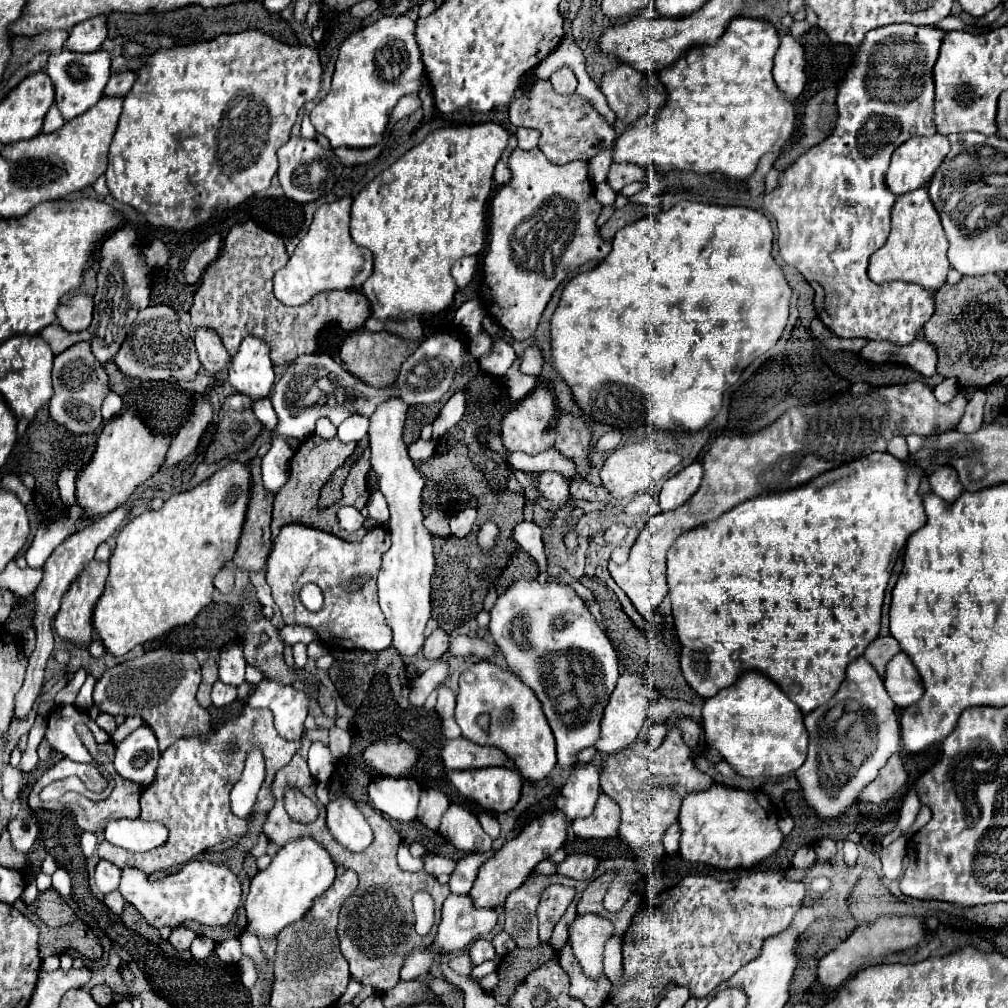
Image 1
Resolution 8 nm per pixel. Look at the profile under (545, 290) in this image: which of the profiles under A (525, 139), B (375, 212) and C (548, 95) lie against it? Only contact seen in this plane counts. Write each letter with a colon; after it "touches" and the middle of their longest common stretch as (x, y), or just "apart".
A: touches (527, 149)
B: touches (487, 225)
C: touches (559, 164)

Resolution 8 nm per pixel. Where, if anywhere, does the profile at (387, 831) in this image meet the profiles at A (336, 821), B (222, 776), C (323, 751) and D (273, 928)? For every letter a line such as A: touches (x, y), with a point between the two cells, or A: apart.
A: touches (339, 842)
B: touches (273, 780)
C: touches (309, 772)
D: touches (317, 841)

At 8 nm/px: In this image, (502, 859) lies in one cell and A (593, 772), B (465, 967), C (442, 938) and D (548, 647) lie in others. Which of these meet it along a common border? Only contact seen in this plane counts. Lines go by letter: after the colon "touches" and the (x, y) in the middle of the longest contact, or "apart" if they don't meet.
A: touches (563, 814)
B: apart
C: touches (478, 906)
D: apart

